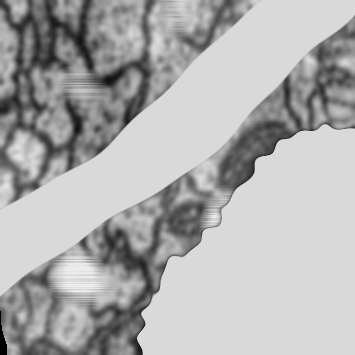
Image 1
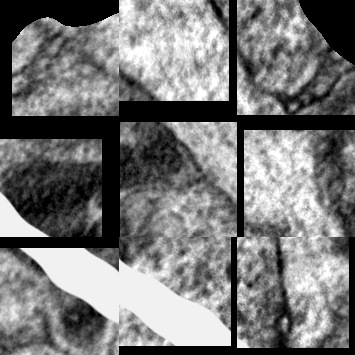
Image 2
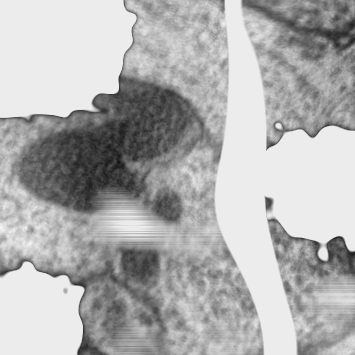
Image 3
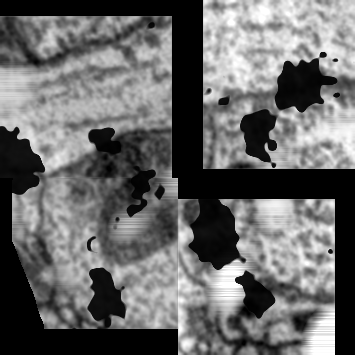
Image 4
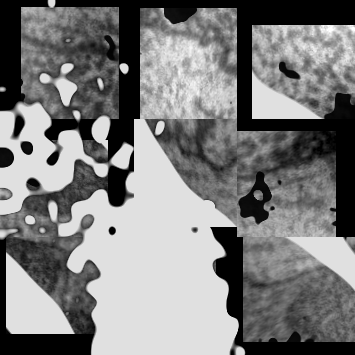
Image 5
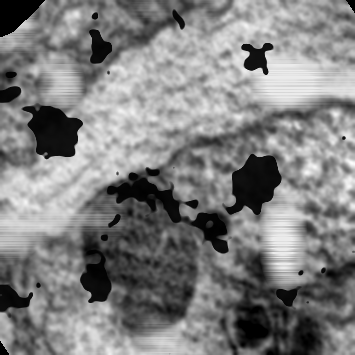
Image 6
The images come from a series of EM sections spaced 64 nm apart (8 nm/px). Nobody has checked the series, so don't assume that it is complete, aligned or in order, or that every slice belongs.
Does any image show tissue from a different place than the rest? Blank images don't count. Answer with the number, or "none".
1

